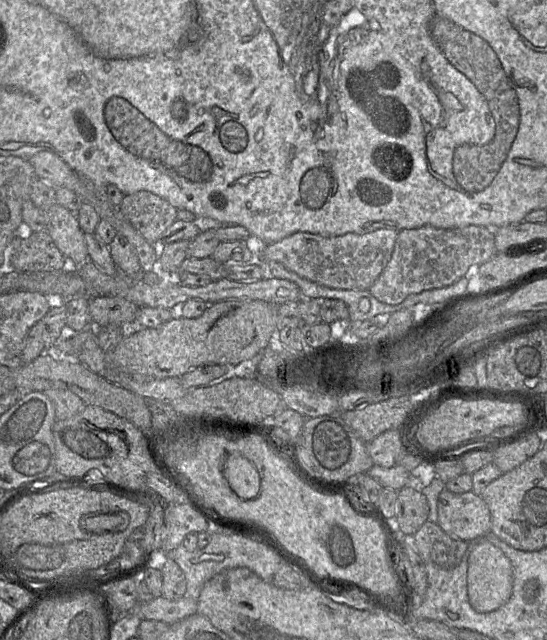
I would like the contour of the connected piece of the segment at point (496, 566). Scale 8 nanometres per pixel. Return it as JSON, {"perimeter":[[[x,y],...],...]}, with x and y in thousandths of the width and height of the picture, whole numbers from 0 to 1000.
{"perimeter":[[[885,841],[856,847],[854,922],[861,948],[876,958],[899,956],[921,945],[932,934],[938,891],[932,875],[899,848]]]}

